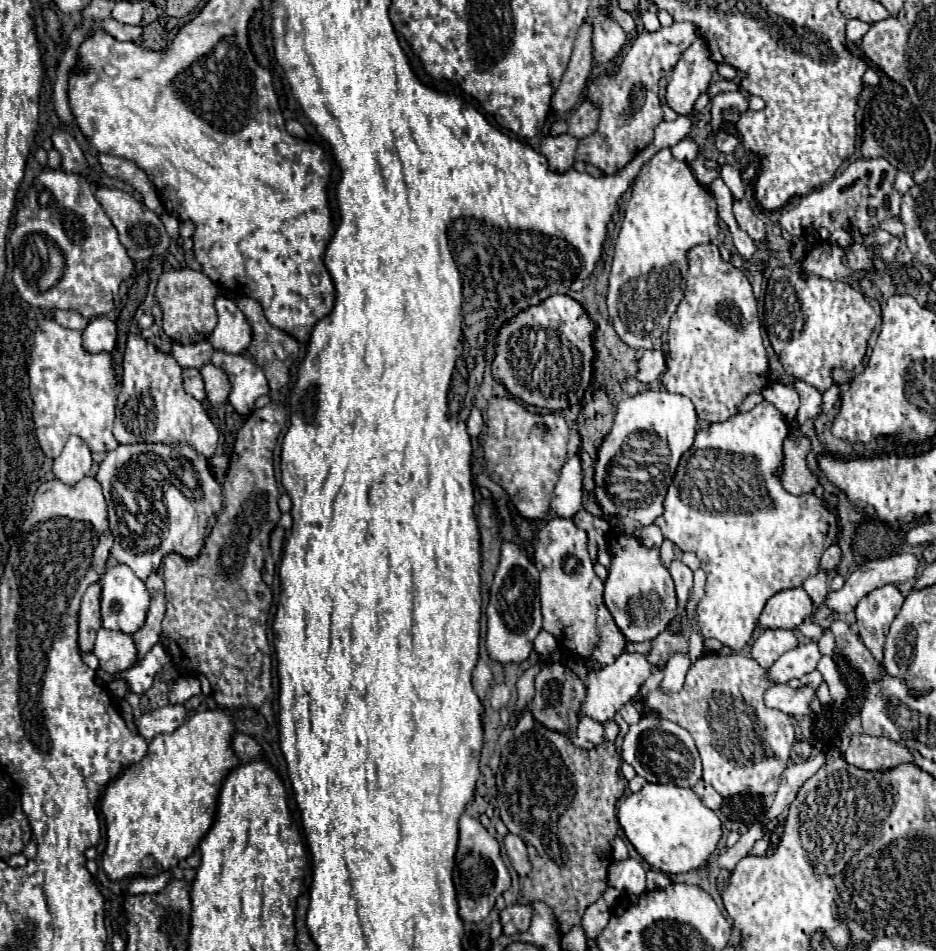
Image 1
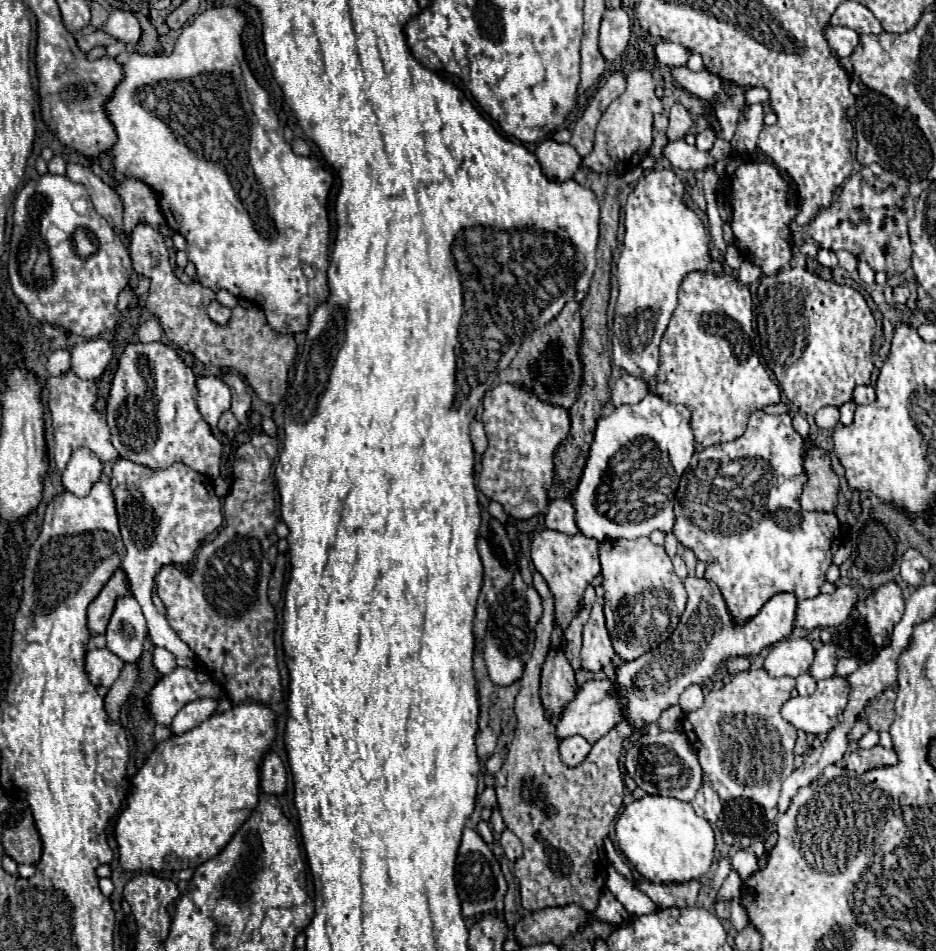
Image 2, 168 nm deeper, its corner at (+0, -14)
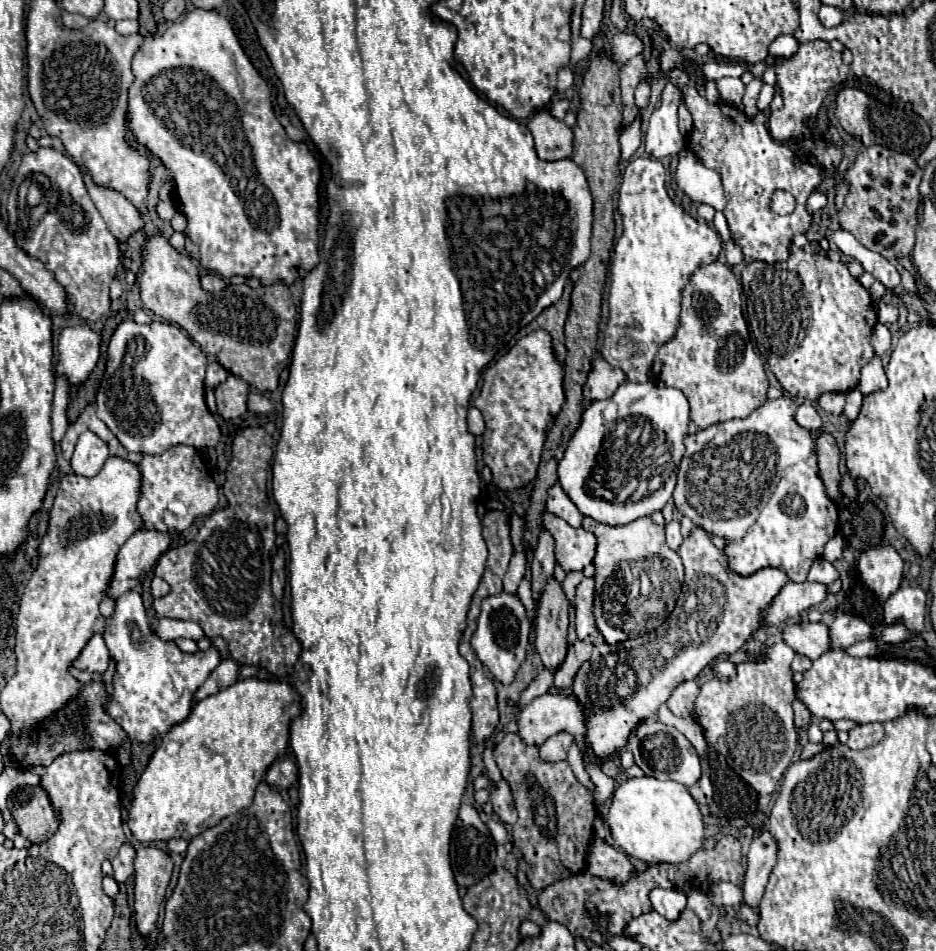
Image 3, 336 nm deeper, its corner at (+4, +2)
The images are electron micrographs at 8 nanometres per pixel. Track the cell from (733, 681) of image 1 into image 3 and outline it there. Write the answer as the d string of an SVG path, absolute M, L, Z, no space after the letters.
M780 642L768 648L764 662L738 664L738 674L730 680L712 678L696 698L696 720L704 728L706 740L726 762L742 776L759 795L772 794L780 782L780 774L792 762L798 750L798 734L794 726L794 682L790 662L796 656L788 644Z

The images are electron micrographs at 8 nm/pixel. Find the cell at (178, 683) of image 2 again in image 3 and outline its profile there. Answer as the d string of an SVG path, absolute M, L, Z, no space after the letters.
M126 592L116 600L114 614L106 620L104 640L110 656L116 662L112 680L112 694L106 696L106 712L130 736L148 744L156 736L164 736L172 726L184 722L194 706L194 694L204 684L208 674L222 662L218 648L198 650L194 654L182 652L176 642L164 642L150 628L146 608L138 592Z

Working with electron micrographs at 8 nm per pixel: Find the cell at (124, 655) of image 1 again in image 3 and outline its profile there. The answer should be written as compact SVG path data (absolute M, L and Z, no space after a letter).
M94 634L88 644L84 646L84 650L80 652L80 656L74 660L74 666L78 670L86 670L86 672L96 672L102 674L108 668L110 662L110 652L108 646L102 638L102 634Z

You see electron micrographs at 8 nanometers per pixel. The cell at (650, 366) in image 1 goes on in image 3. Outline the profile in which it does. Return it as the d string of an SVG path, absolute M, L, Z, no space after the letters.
M596 358L592 364L592 372L588 374L583 393L589 403L606 400L624 382L626 382L626 374L620 368L612 368L606 360Z

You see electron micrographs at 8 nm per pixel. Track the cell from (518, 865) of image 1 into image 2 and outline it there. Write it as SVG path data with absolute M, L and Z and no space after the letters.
M504 830L504 832L502 832L500 844L502 844L502 848L504 848L506 858L510 858L512 862L516 862L516 860L522 856L522 844L520 844L520 840L518 840L510 830Z

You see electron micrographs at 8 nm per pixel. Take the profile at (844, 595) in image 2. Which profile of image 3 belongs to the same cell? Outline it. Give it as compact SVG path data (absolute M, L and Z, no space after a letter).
M786 582L784 588L774 596L772 604L760 612L762 626L782 626L800 612L820 604L826 598L826 586L816 582Z

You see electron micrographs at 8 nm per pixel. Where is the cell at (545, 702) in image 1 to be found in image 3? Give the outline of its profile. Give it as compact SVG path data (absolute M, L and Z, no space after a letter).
M552 576L536 604L536 652L546 668L560 668L566 658L566 632L568 632L570 602L562 584Z

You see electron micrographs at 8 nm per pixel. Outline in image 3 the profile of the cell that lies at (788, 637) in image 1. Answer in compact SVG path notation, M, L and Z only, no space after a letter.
M806 622L784 626L784 642L794 648L798 654L808 656L810 660L820 658L830 650L828 626L824 622Z

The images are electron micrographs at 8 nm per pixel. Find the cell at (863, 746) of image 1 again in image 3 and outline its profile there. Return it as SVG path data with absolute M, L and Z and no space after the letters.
M864 724L864 726L854 726L848 732L848 748L852 750L864 750L872 744L878 744L884 736L884 726L882 724Z

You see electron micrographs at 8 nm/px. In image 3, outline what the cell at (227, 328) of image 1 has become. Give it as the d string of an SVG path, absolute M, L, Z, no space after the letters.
M204 274L200 280L202 280L202 288L208 292L220 292L226 286L224 280L218 278L218 274Z

